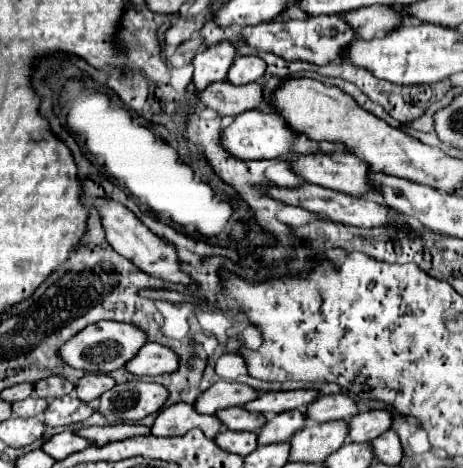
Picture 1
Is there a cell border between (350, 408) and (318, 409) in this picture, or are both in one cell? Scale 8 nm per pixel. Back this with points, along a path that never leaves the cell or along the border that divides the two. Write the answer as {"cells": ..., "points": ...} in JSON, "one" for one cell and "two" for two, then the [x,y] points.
{"cells":"one","points":[[340,411]]}

